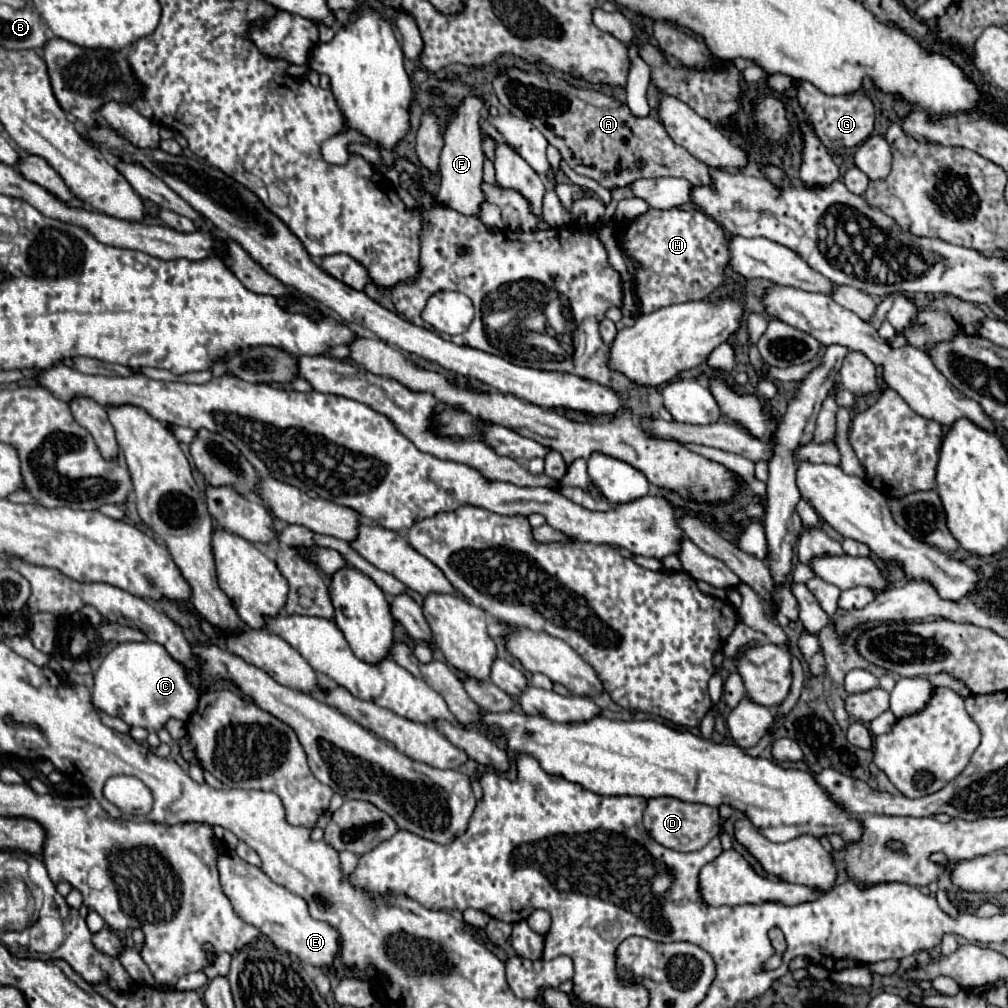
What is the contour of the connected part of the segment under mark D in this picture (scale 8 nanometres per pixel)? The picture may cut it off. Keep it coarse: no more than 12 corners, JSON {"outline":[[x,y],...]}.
{"outline":[[649,798],[643,824],[677,852],[721,832],[717,808]]}

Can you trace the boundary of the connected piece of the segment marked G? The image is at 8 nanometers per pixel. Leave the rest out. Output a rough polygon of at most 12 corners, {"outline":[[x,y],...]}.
{"outline":[[795,80],[797,100],[823,144],[859,146],[873,102],[859,88],[827,96]]}

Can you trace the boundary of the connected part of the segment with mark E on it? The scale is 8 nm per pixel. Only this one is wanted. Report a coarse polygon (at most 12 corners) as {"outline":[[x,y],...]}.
{"outline":[[233,850],[217,856],[237,916],[311,966],[337,958],[337,930]]}

